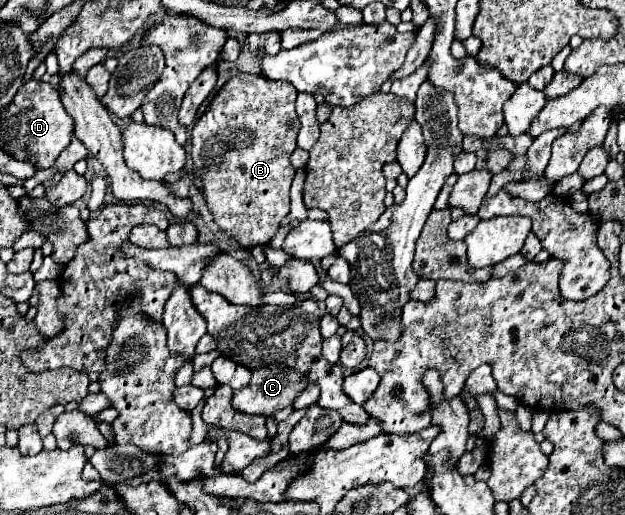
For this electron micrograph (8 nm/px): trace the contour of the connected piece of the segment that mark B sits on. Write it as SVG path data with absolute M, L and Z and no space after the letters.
M238 73L236 77L232 77L220 91L218 95L210 101L208 109L202 113L202 117L196 121L196 125L192 127L192 161L194 161L194 173L200 175L202 183L204 183L204 199L206 205L214 217L214 223L234 241L238 241L242 247L252 247L252 245L264 245L272 239L272 235L278 231L280 221L288 215L290 211L290 185L292 179L296 175L294 167L290 165L290 155L296 149L296 137L298 137L298 129L300 129L300 121L296 117L296 95L298 91L288 83L288 81L268 81L260 75L250 75L250 73Z

